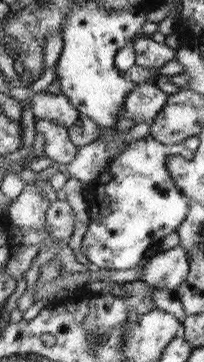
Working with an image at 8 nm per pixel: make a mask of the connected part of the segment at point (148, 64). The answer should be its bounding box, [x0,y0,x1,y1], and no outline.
[131,35,176,68]

